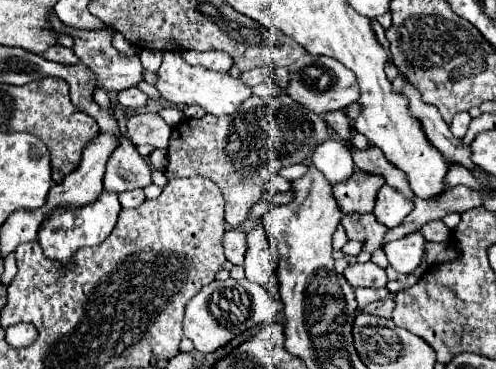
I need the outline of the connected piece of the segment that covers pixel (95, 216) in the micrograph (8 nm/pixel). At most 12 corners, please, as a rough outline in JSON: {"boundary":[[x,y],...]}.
{"boundary":[[103,191],[79,211],[53,211],[39,231],[45,257],[75,267],[81,247],[111,235],[121,203]]}

